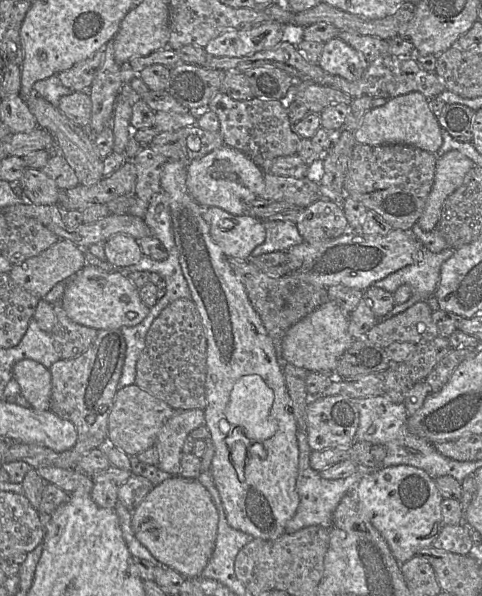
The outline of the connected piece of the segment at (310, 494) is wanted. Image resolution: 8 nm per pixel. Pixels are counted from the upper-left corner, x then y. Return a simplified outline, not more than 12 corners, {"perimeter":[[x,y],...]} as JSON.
{"perimeter":[[307,431],[296,432],[299,505],[285,533],[330,528],[341,499],[373,469],[328,480],[310,466]]}

